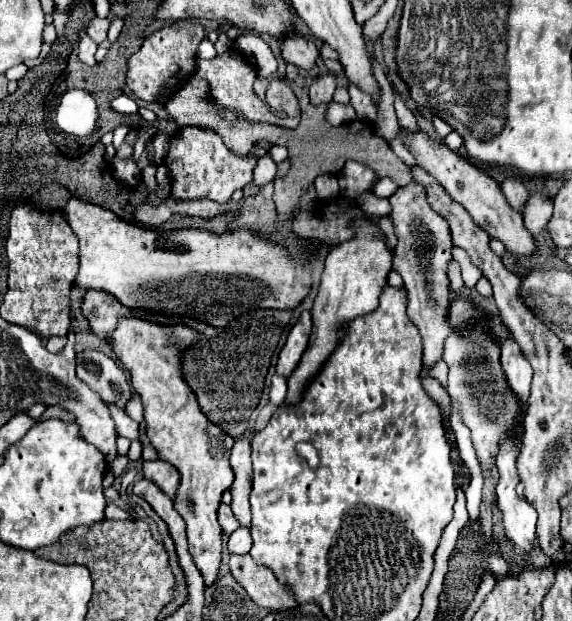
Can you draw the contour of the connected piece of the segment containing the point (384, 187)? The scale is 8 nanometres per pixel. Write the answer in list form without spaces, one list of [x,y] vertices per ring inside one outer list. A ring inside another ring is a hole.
[[[378,179],[374,183],[374,187],[372,187],[372,193],[376,197],[390,197],[394,191],[396,191],[396,185],[392,181],[388,181],[388,179]]]

